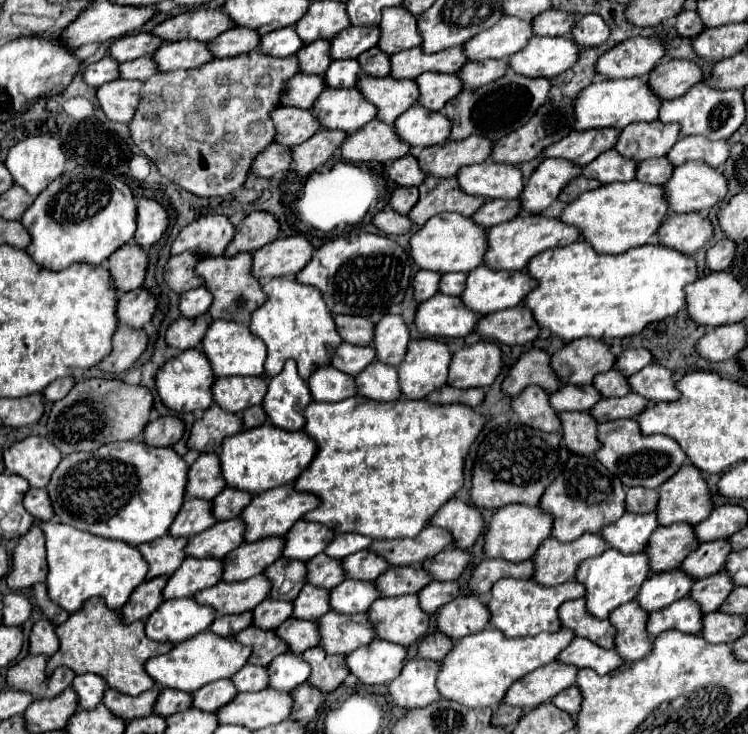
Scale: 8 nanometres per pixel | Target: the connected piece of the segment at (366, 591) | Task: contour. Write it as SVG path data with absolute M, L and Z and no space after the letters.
M347 578L337 588L331 590L331 608L341 614L357 614L367 612L369 606L381 598L381 592L373 582L367 580L351 580Z

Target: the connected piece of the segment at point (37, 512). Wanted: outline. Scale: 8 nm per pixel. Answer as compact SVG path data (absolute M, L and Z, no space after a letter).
M31 488L25 496L25 508L37 518L37 520L51 520L53 514L53 506L49 502L49 494L47 488Z

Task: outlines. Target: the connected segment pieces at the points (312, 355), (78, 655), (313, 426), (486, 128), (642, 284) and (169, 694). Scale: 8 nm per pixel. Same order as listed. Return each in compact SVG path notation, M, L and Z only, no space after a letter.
M281 276L263 284L263 292L269 296L265 306L257 308L251 316L251 332L267 344L265 376L273 378L283 370L283 364L293 358L299 366L299 376L307 380L315 370L331 364L335 350L341 346L341 336L335 328L333 314L329 312L321 290L305 286L295 278Z
M91 598L85 602L83 610L69 616L69 620L57 626L57 636L61 640L61 648L47 660L47 674L53 674L55 668L67 666L75 674L99 674L109 682L109 688L121 690L131 696L139 696L145 690L155 686L153 678L145 672L145 662L155 654L169 652L173 644L161 644L145 634L145 622L123 624L121 614L109 610L103 598Z
M353 396L353 398L345 398L341 402L313 402L311 406L305 408L305 432L319 444L319 452L313 458L311 466L295 480L295 488L297 490L305 490L305 492L313 492L315 496L321 498L321 506L307 512L303 516L303 520L311 520L311 522L321 522L337 532L361 532L363 536L371 536L377 540L383 538L403 538L403 536L417 536L427 524L429 520L435 516L435 512L455 496L455 492L465 484L465 474L463 474L463 466L465 466L465 458L469 454L471 444L475 442L475 438L479 436L479 432L483 430L487 418L477 414L471 406L465 404L445 404L445 406L437 406L431 404L429 400L393 400L393 402L373 402L365 396Z
M509 70L503 78L491 84L485 84L475 90L463 90L457 98L445 104L445 114L453 122L451 140L463 140L471 134L489 136L491 140L507 136L509 132L523 126L537 112L537 108L547 100L549 86L551 84L545 78L527 78Z
M585 240L545 250L529 262L527 270L537 280L537 288L523 304L531 308L541 328L565 342L583 336L603 340L639 334L649 322L675 316L685 306L685 286L699 278L695 260L679 250L645 244L613 256L597 254Z
M165 688L161 692L157 704L155 704L155 712L161 714L161 716L171 716L171 714L177 714L177 712L183 712L183 710L191 708L191 704L193 704L193 696L191 694Z

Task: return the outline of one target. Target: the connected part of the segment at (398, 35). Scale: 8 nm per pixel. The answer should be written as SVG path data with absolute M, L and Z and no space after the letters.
M405 6L385 8L379 48L387 54L397 54L415 46L421 46L421 34L417 34L417 16L409 14Z

